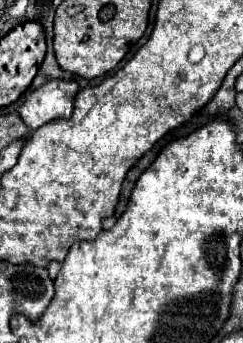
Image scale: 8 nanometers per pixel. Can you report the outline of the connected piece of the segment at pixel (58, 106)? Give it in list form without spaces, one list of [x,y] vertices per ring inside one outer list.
[[[51,79],[25,99],[19,109],[27,127],[37,129],[57,117],[67,117],[73,111],[73,99],[79,89],[75,79]]]

